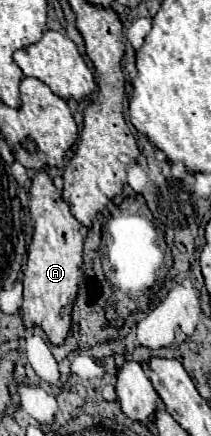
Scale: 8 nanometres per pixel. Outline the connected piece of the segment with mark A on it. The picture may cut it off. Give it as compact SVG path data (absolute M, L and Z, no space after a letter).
M38 172L30 188L30 216L34 220L34 236L28 246L24 268L24 304L20 308L26 328L38 326L54 346L60 346L70 330L72 306L82 276L82 224L72 216L70 206L62 200L62 192L54 188L46 172Z

